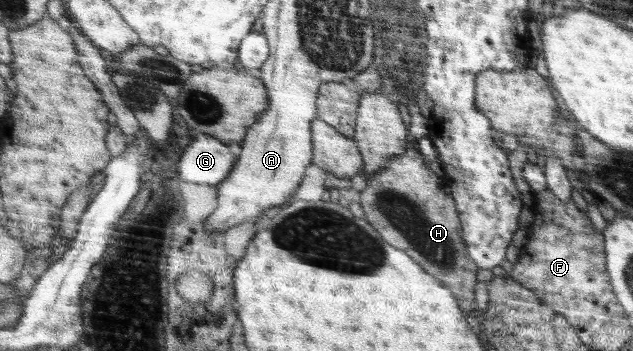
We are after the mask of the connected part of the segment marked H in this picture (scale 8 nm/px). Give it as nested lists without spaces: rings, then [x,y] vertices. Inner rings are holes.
[[[413,141],[406,153],[391,156],[387,167],[371,174],[366,188],[360,192],[360,205],[365,213],[366,221],[374,229],[390,241],[390,245],[398,245],[398,249],[410,253],[422,269],[434,273],[438,281],[450,285],[462,301],[462,309],[466,315],[476,309],[474,305],[474,285],[478,267],[468,254],[468,246],[464,242],[458,219],[457,209],[450,195],[446,195],[440,185],[436,185],[436,175],[432,169],[420,161],[420,151],[414,149]]]

